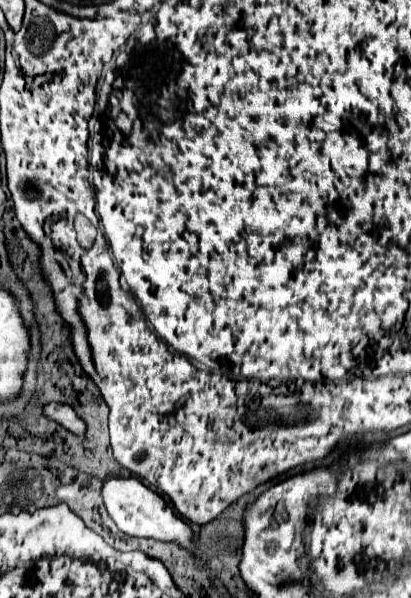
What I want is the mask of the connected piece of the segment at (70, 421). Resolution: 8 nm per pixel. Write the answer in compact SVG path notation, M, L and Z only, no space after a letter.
M50 403L50 405L46 405L44 413L46 413L50 419L58 421L60 425L64 425L66 429L70 429L72 433L76 433L76 435L80 435L80 437L86 435L86 423L74 413L74 409L72 409L70 405Z

